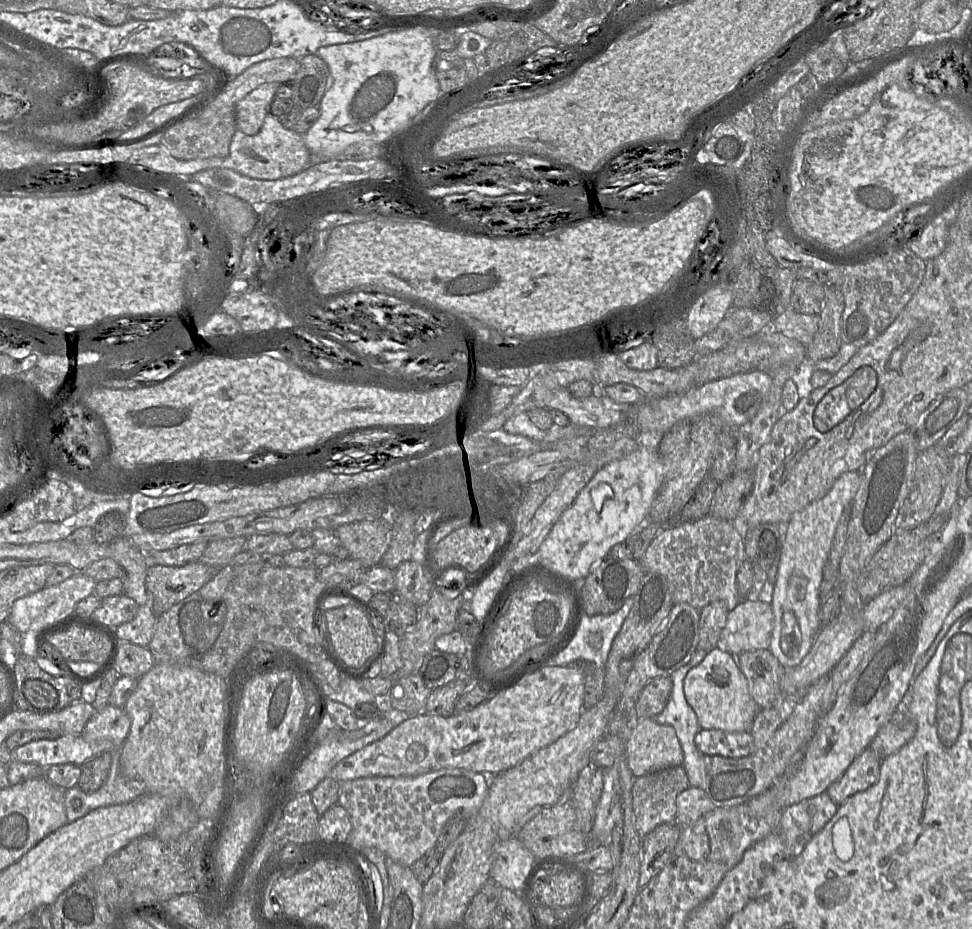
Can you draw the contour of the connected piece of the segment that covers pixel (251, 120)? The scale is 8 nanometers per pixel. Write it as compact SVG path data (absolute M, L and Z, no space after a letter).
M279 82L262 84L240 100L235 108L236 129L246 135L257 134L280 85Z

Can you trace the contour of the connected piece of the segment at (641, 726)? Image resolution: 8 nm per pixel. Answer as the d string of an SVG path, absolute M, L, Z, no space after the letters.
M654 718L639 720L630 730L625 741L625 758L635 778L661 769L683 766L684 753L675 730L657 723Z

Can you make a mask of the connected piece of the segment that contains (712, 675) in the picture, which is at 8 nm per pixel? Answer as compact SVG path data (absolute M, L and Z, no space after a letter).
M721 645L708 652L701 663L689 670L684 678L683 690L686 701L696 713L703 730L750 731L759 712L749 693L747 680L739 668L736 656Z

